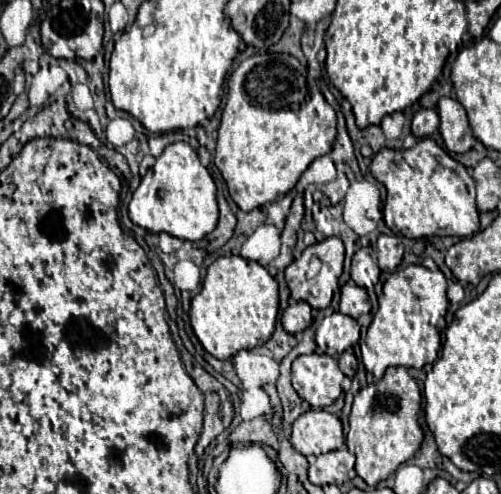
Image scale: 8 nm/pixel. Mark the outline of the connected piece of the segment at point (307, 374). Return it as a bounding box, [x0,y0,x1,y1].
[293,353,345,409]

